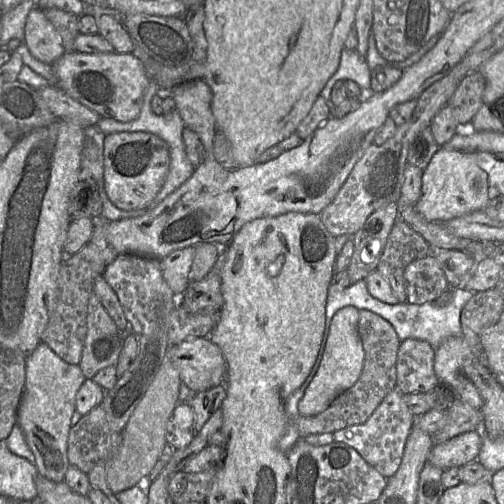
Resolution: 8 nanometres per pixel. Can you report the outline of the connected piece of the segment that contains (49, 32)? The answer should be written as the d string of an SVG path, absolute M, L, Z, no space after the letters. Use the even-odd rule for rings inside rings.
M33 8L27 17L23 42L45 64L53 65L66 53L61 36L39 8Z

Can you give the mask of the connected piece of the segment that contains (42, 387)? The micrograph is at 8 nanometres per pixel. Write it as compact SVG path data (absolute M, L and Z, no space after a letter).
M40 343L27 357L26 382L17 412L17 424L20 426L26 442L35 456L34 464L38 474L54 482L63 481L70 468L67 456L67 442L69 431L72 427L71 418L76 411L76 394L85 380L86 377L78 364L68 364L46 343Z

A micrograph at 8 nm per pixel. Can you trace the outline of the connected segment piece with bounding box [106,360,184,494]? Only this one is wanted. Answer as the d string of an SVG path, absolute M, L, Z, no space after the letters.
M165 360L124 428L120 447L107 461L107 483L114 494L150 481L147 477L167 444L167 423L176 406L184 403L179 400L181 384L178 370L171 361Z

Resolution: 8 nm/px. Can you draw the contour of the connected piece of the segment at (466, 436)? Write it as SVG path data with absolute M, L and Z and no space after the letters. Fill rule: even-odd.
M469 431L448 441L436 443L429 454L428 461L446 470L462 467L474 462L480 453L482 436L479 431Z

